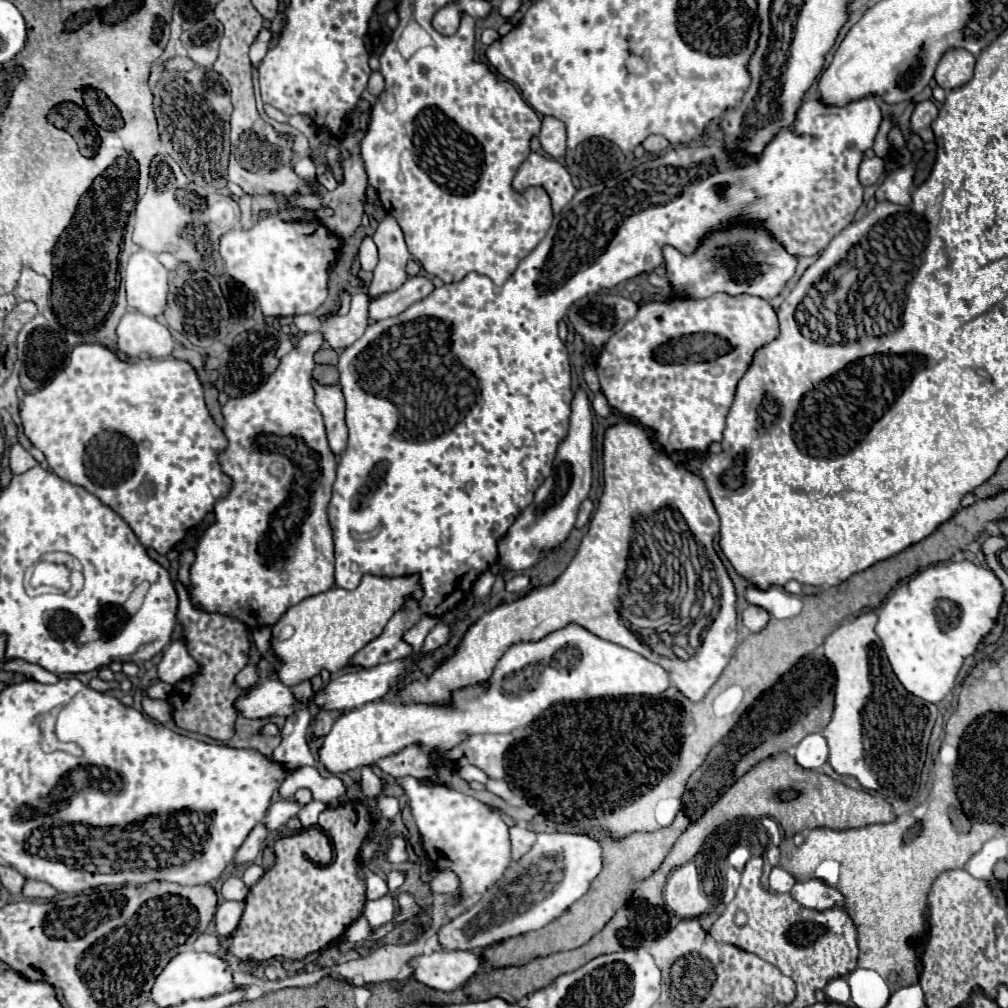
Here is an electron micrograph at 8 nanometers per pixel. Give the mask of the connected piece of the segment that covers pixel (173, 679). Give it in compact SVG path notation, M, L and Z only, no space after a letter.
M178 638L166 648L158 664L158 680L166 684L178 684L182 680L196 676L198 670L200 666L194 658L190 658L186 646L182 646L182 638Z

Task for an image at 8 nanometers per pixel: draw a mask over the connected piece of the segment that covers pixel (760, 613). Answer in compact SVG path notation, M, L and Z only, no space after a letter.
M750 604L744 612L742 612L742 624L750 630L750 632L760 632L766 624L768 624L770 616L762 606L754 606Z

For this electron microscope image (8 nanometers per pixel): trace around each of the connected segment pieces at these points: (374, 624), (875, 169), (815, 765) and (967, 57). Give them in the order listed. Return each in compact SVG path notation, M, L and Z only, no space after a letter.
M368 574L356 590L330 588L328 592L316 594L312 598L302 600L298 606L292 606L272 626L270 646L278 660L278 680L284 686L292 688L304 680L310 680L322 670L342 670L348 660L358 650L362 650L362 646L366 646L366 642L382 634L386 622L394 616L396 610L404 606L406 596L422 596L416 576L378 578Z
M864 158L860 164L860 172L858 172L858 180L862 186L872 186L884 172L884 158Z
M808 734L796 748L794 758L802 768L820 770L822 764L828 760L828 744L822 734Z
M950 48L940 58L934 78L940 88L952 90L952 88L964 86L972 78L974 66L976 66L976 58L968 50Z

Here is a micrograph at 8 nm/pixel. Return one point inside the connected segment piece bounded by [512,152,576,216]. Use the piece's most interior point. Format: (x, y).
(547, 173)

